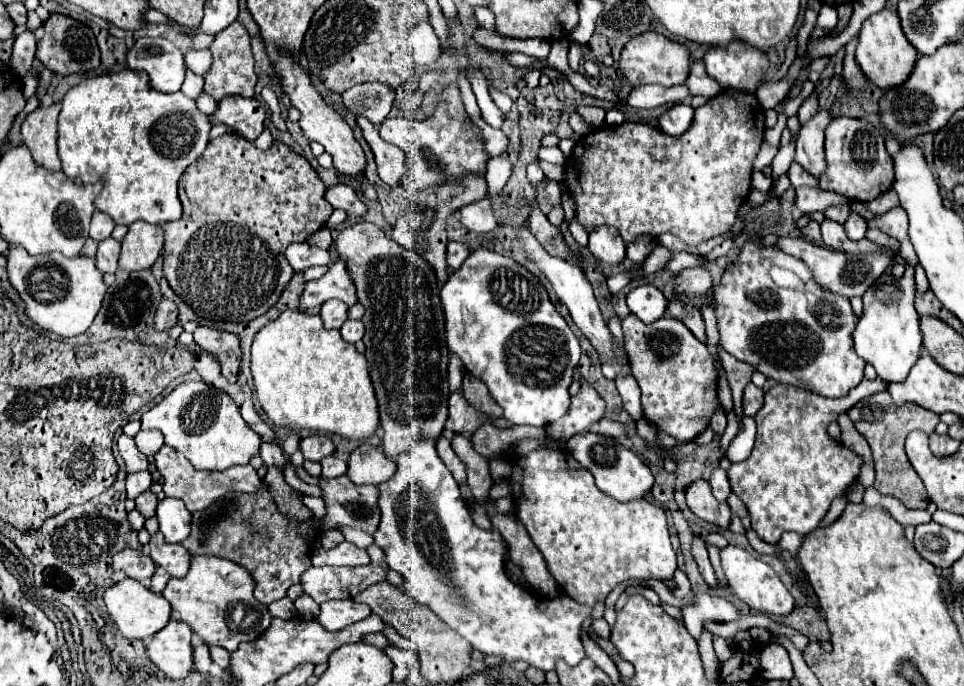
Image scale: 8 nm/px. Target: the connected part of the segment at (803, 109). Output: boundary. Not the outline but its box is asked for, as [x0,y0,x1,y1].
[797,92,819,124]

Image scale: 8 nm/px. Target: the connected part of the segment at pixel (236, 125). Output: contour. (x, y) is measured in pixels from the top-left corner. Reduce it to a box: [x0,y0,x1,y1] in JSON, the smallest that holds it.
[209,94,267,140]

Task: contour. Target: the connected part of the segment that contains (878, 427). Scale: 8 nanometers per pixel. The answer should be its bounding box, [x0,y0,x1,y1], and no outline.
[847,392,939,510]

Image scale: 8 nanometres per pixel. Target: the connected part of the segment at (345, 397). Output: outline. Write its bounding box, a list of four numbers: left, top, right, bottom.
[251,310,379,440]

